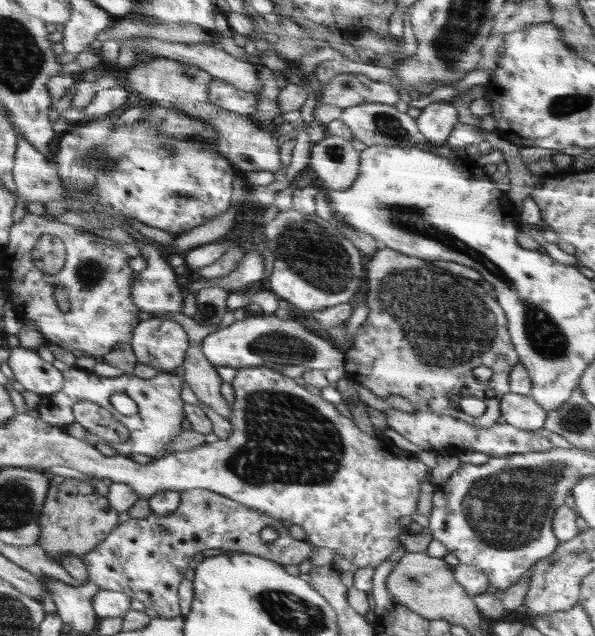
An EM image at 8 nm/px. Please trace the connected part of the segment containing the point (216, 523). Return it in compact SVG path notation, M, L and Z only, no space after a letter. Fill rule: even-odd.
M195 488L181 495L178 508L168 516L156 516L151 513L140 520L132 518L126 522L120 521L96 548L80 556L88 571L84 584L93 582L99 590L123 592L131 599L140 600L150 614L174 618L181 614L178 587L185 579L184 572L196 554L200 554L202 550L218 550L221 555L248 553L273 560L280 565L298 565L312 554L314 544L310 545L290 535L289 528L284 527L281 521L261 511L254 511L244 504L230 500L227 496L213 494L210 489ZM264 529L276 531L277 537L273 541L265 541L260 535Z

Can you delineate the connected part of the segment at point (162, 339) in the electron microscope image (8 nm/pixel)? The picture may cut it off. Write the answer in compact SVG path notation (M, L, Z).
M165 315L136 323L130 343L138 363L162 373L174 372L182 365L190 345L182 325Z

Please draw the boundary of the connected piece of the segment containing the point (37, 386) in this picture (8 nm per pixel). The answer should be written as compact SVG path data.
M21 346L12 348L7 363L16 379L14 385L20 389L34 392L39 396L52 395L62 389L62 372L52 363L44 361L34 349L26 349Z

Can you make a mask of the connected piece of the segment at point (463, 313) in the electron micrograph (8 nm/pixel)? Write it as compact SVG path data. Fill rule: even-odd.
M388 247L379 248L375 255L365 260L365 265L368 268L365 269L365 274L368 274L365 300L368 316L355 334L354 344L344 353L343 366L350 380L381 399L391 395L404 397L410 400L416 412L431 411L478 428L497 424L501 418L500 399L510 393L510 371L519 363L519 356L509 337L505 312L498 301L488 295L477 281L435 267L426 259L408 256ZM478 366L488 366L492 370L492 378L488 381L477 380L472 370ZM451 393L482 400L486 412L479 418L465 416L458 407L444 403L443 399Z

